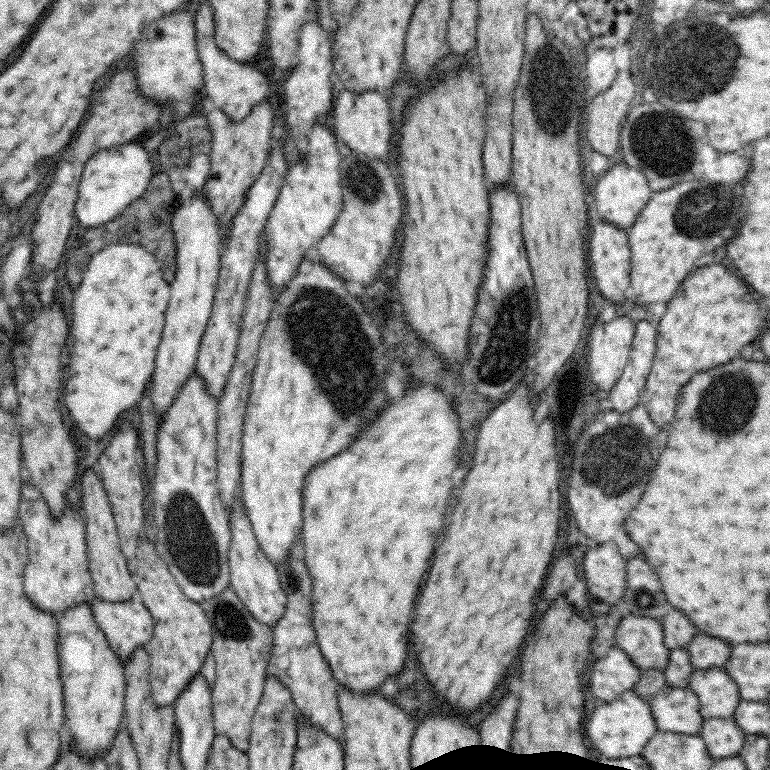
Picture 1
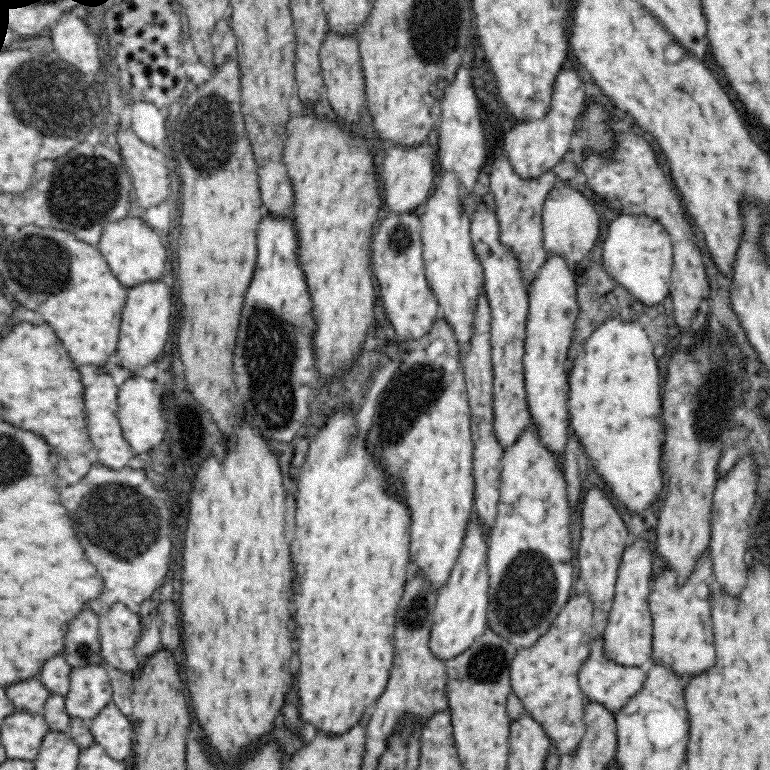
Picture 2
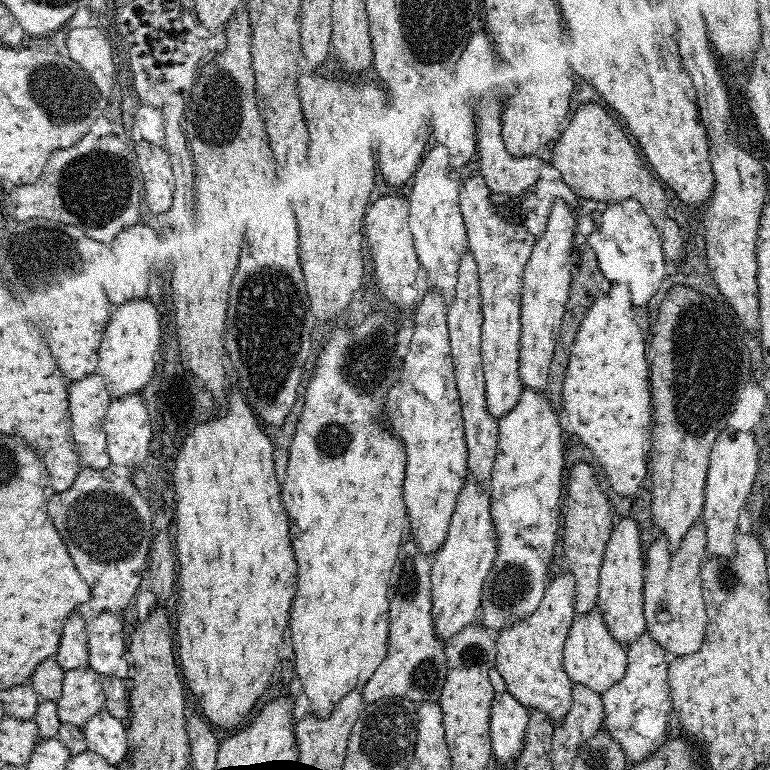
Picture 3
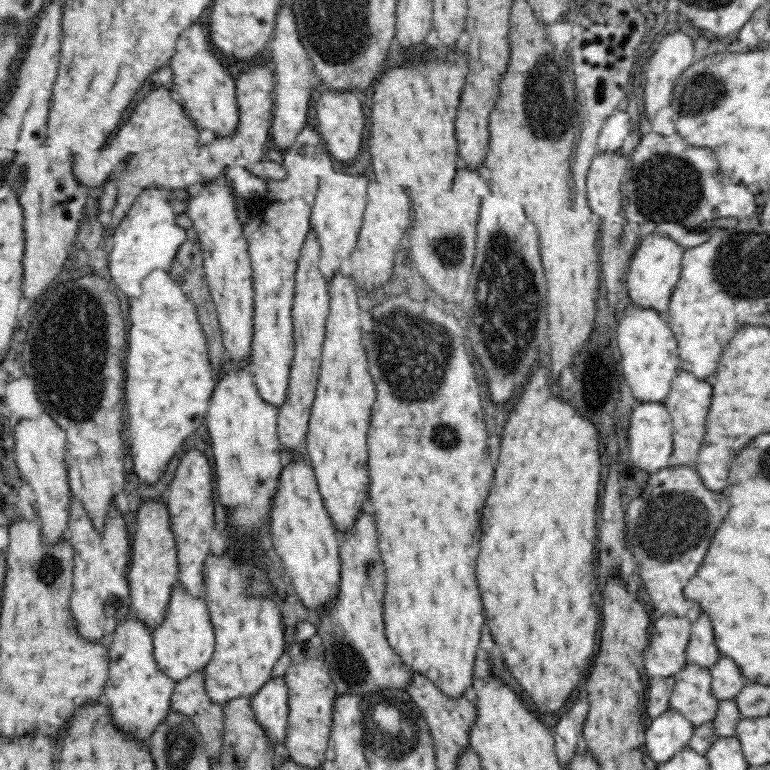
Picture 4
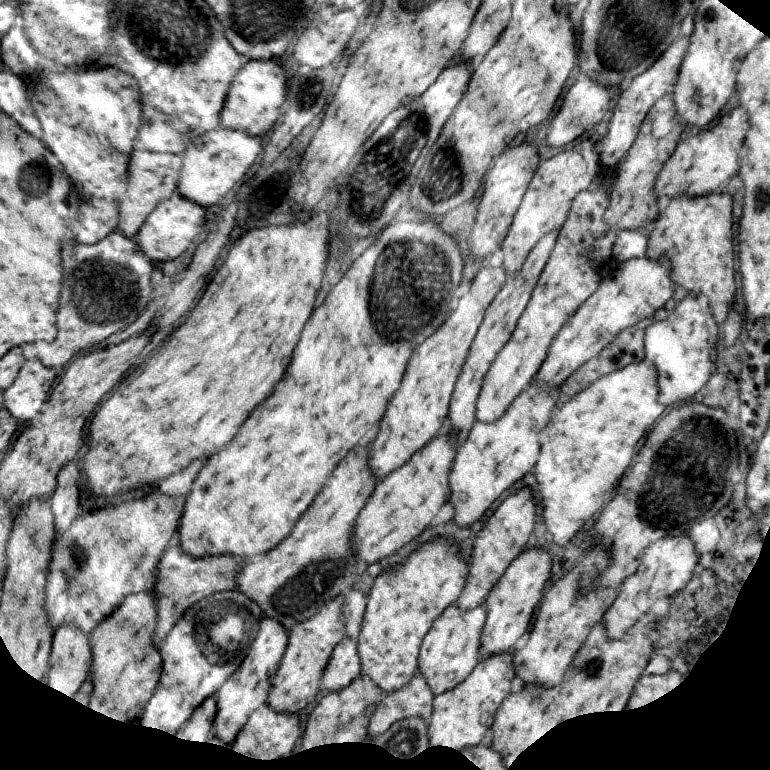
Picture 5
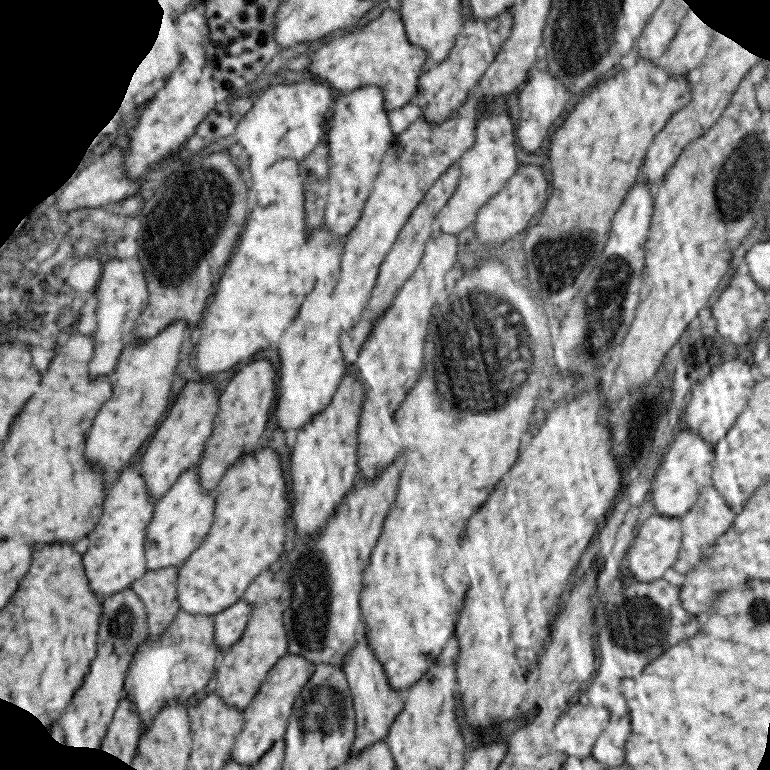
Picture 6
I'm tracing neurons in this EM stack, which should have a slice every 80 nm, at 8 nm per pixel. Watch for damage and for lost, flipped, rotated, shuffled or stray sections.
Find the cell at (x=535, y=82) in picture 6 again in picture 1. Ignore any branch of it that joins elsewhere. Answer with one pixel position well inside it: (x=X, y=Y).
(x=363, y=122)

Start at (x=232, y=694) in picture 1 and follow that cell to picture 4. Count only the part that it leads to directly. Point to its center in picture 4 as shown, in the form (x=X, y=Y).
(x=312, y=697)

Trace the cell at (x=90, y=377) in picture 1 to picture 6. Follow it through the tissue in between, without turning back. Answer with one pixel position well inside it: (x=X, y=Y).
(x=263, y=289)

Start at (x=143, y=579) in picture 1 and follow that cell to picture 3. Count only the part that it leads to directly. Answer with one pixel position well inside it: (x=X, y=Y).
(x=530, y=657)

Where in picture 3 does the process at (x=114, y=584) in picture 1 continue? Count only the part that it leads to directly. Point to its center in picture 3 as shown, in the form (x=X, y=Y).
(x=619, y=596)

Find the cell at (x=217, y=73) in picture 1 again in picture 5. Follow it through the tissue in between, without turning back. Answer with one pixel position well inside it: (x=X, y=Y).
(x=707, y=160)

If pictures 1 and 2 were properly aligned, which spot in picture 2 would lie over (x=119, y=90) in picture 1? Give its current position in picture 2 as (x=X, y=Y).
(x=647, y=167)

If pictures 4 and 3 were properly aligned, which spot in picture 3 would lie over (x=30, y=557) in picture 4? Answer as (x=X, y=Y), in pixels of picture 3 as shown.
(x=744, y=559)

